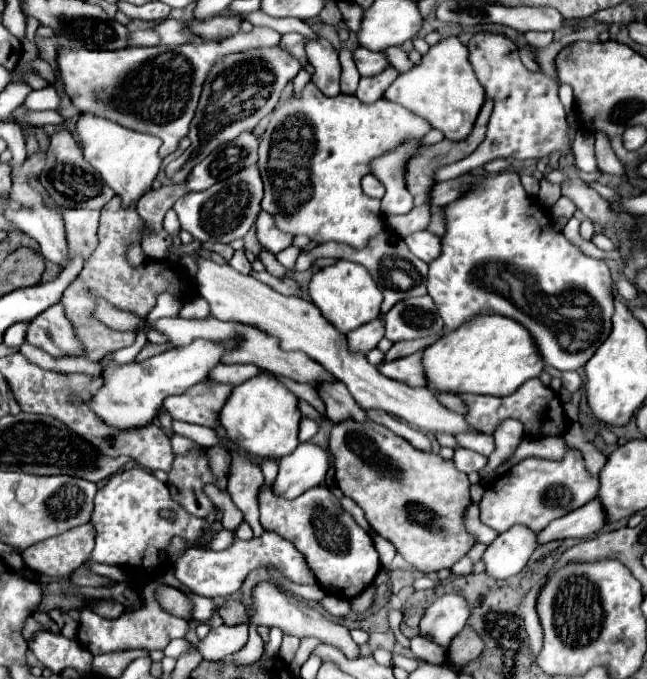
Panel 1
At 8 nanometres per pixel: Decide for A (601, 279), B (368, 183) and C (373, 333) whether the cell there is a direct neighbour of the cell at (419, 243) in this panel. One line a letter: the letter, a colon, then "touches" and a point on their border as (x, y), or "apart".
A: touches (440, 251)
B: apart
C: apart

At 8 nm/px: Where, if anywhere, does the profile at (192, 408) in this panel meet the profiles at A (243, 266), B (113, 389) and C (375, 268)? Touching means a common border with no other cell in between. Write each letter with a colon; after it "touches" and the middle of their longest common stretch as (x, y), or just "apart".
A: apart
B: touches (181, 393)
C: apart

